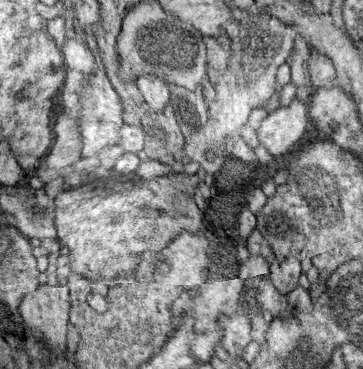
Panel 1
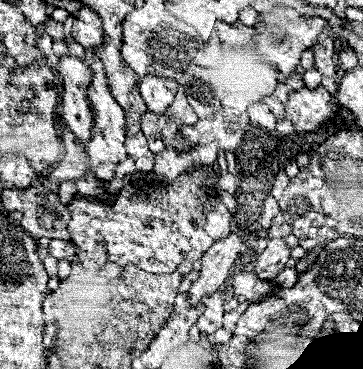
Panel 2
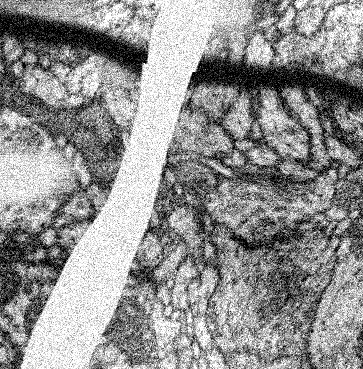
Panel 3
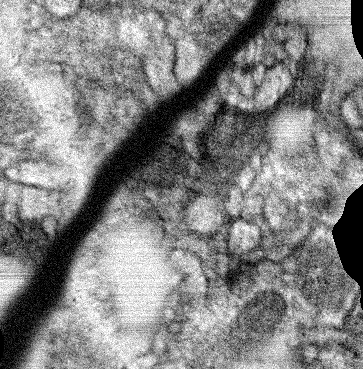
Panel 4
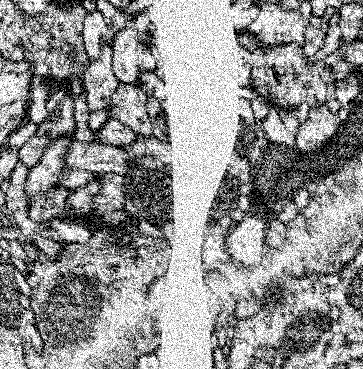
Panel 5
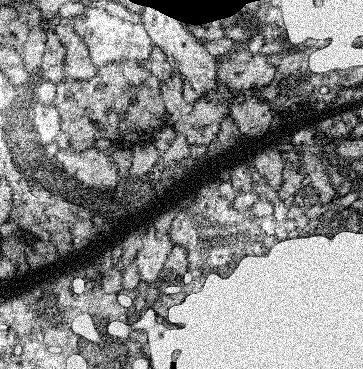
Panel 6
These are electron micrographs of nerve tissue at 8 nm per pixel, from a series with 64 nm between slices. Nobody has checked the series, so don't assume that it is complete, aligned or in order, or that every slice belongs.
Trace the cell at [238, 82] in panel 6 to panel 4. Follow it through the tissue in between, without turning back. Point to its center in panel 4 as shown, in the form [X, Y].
[134, 27]

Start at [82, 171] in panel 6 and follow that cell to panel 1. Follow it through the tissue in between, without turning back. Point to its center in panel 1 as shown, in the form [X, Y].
[280, 130]

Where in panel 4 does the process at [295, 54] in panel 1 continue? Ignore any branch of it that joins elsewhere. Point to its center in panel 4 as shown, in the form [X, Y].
[296, 47]

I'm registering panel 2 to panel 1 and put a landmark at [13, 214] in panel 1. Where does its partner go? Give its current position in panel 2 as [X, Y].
[22, 212]

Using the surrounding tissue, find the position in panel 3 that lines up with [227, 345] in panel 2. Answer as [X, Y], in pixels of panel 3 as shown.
[162, 325]

